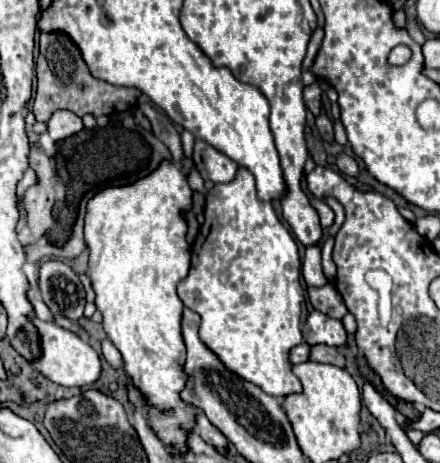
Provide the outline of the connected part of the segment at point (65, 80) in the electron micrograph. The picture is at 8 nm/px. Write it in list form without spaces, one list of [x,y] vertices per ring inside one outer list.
[[[40,34],[40,54],[36,60],[36,76],[38,76],[38,88],[34,98],[34,116],[40,122],[48,122],[52,112],[68,108],[70,112],[84,116],[104,116],[104,114],[118,114],[120,108],[128,110],[136,106],[140,90],[136,88],[120,88],[112,86],[108,82],[96,80],[90,70],[86,68],[80,50],[72,44],[72,40],[64,34]]]

